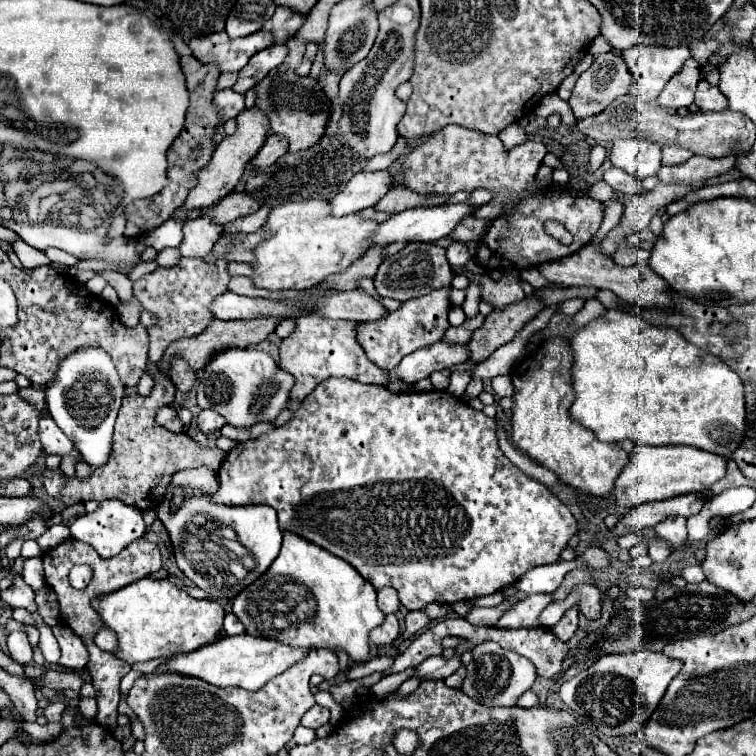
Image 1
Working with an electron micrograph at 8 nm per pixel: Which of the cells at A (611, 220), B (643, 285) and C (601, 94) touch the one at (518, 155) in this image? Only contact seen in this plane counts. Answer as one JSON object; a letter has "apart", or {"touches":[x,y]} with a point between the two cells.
{"A":{"touches":[601,222]},"B":{"touches":[565,256]},"C":"apart"}

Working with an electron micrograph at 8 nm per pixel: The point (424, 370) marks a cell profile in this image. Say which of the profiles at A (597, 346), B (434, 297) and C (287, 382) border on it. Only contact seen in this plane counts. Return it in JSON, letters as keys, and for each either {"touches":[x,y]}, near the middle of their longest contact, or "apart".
{"A":"apart","B":{"touches":[416,350]},"C":"apart"}

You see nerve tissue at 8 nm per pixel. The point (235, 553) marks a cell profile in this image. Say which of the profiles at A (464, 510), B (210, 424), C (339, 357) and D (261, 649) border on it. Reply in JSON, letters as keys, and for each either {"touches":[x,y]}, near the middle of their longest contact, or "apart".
{"A":{"touches":[250,504]},"B":"apart","C":"apart","D":"apart"}

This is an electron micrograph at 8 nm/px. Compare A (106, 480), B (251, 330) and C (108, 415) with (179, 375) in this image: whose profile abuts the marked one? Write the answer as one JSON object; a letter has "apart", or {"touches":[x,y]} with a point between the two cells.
{"A":{"touches":[172,382]},"B":{"touches":[185,361]},"C":"apart"}

